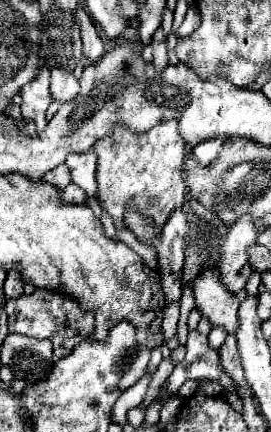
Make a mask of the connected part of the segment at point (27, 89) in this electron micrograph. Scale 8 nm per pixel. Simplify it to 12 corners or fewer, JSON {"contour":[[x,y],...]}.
{"contour":[[50,69],[20,89],[21,113],[46,127]]}

